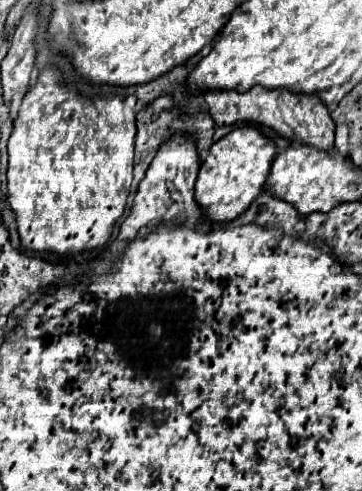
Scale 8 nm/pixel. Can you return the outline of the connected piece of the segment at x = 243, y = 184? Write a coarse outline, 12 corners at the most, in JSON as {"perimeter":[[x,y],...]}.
{"perimeter":[[253,126],[215,142],[195,200],[231,222],[263,192],[275,146]]}

